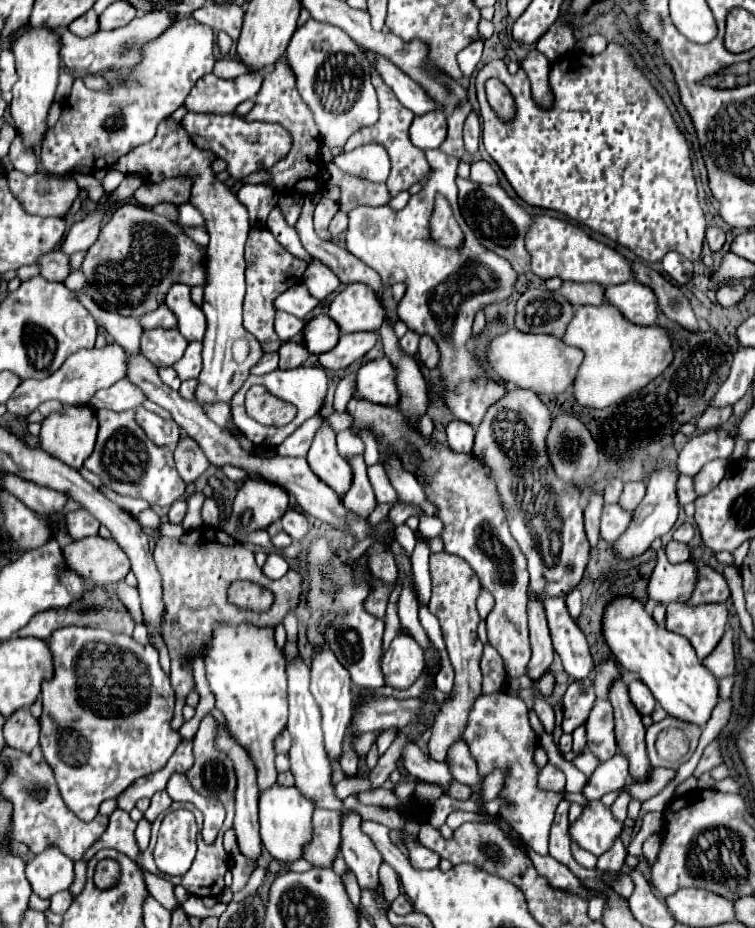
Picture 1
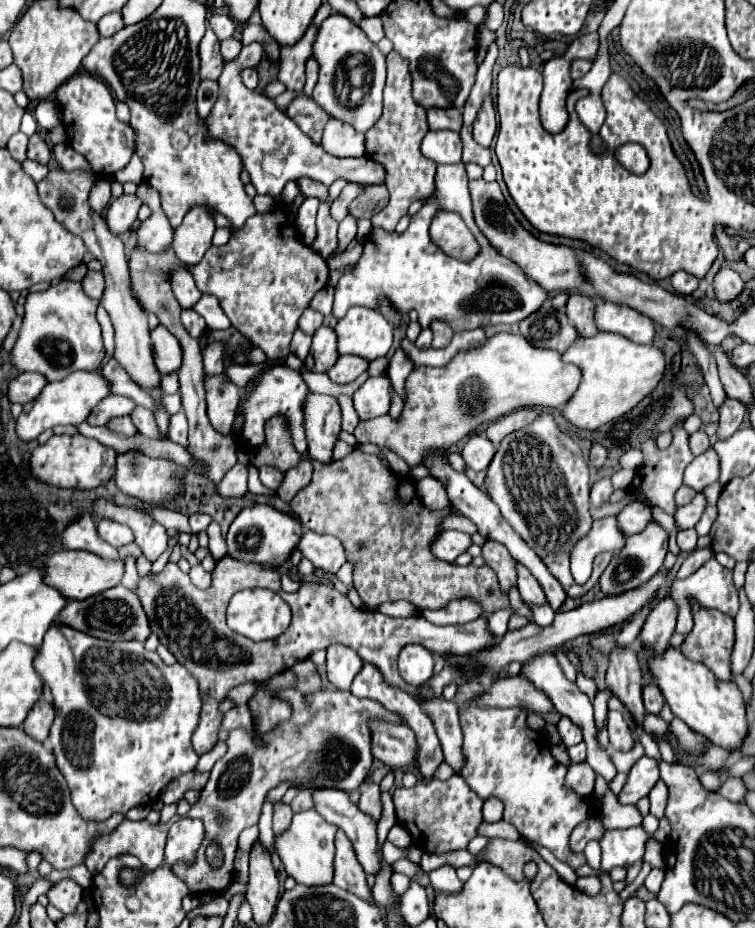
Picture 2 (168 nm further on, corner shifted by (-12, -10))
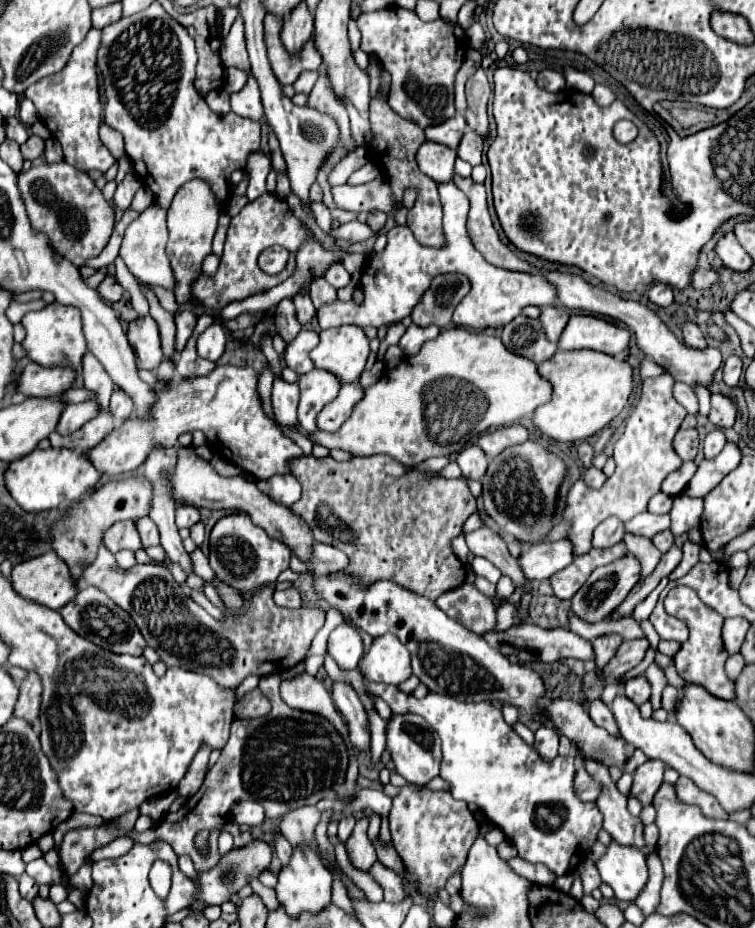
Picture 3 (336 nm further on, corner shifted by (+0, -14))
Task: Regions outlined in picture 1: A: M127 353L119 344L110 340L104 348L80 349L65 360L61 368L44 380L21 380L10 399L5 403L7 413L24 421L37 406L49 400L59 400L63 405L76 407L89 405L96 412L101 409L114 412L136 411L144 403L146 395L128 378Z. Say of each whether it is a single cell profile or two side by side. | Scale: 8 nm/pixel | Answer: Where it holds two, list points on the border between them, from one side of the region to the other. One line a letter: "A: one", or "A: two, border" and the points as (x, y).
A: two, border (124, 378), (101, 388), (88, 401), (89, 404)

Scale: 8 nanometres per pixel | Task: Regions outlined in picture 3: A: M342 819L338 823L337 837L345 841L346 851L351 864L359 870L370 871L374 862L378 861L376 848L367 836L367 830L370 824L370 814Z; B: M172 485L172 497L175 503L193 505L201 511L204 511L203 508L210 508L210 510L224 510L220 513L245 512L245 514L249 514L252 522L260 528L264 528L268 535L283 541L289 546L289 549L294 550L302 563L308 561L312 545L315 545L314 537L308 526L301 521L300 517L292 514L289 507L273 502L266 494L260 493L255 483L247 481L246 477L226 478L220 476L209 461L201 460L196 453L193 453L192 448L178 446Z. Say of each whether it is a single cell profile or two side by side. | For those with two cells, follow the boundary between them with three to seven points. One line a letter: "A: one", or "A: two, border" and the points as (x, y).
A: two, border (356, 817), (354, 827), (347, 841)
B: one

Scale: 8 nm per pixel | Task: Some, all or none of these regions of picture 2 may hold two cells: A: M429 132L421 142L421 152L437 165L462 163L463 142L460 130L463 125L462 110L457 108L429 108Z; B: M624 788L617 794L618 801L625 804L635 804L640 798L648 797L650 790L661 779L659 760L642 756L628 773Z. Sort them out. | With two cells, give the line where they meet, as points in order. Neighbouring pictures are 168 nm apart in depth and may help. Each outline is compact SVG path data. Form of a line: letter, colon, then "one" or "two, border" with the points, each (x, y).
A: two, border (429, 130), (451, 129), (459, 133)
B: one

